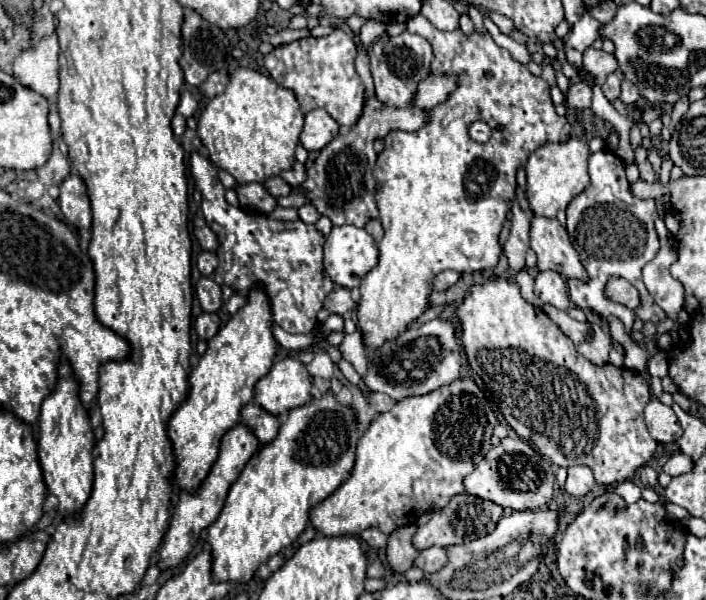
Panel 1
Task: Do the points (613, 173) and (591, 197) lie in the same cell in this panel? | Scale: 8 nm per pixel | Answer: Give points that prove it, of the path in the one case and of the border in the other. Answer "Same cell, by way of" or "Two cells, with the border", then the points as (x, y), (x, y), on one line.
Same cell, by way of (600, 184)

